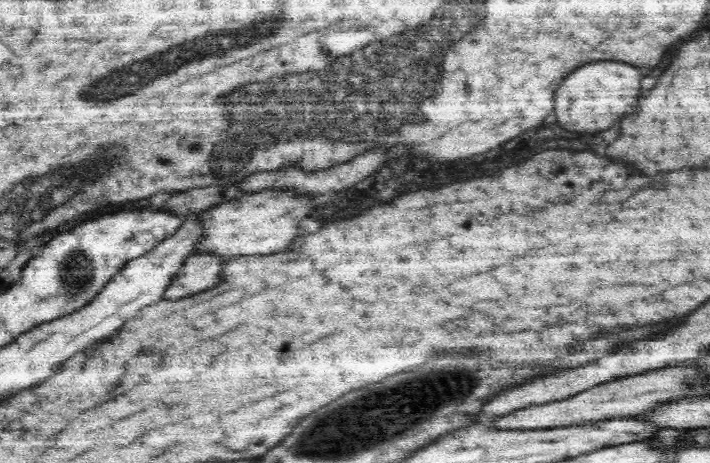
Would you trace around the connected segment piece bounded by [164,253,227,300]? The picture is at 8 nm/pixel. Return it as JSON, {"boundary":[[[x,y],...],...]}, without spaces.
{"boundary":[[[194,254],[186,260],[182,273],[168,289],[165,290],[166,300],[180,300],[190,294],[198,294],[218,280],[222,280],[222,270],[226,260],[215,254]]]}

